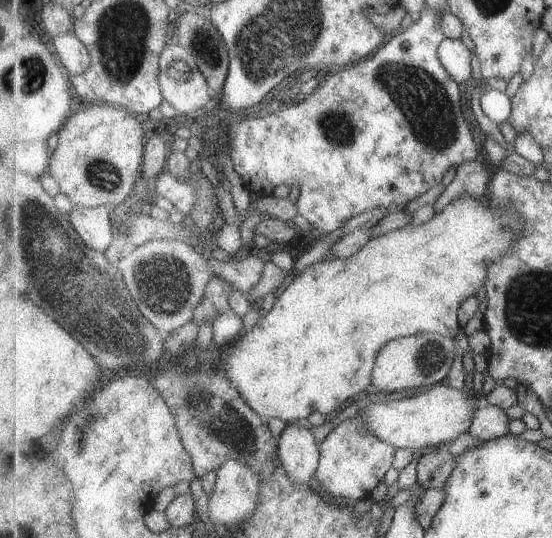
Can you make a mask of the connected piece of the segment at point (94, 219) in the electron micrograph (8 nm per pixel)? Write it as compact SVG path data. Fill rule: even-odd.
M79 207L70 212L70 221L91 249L103 253L113 243L113 223L111 223L111 208Z

